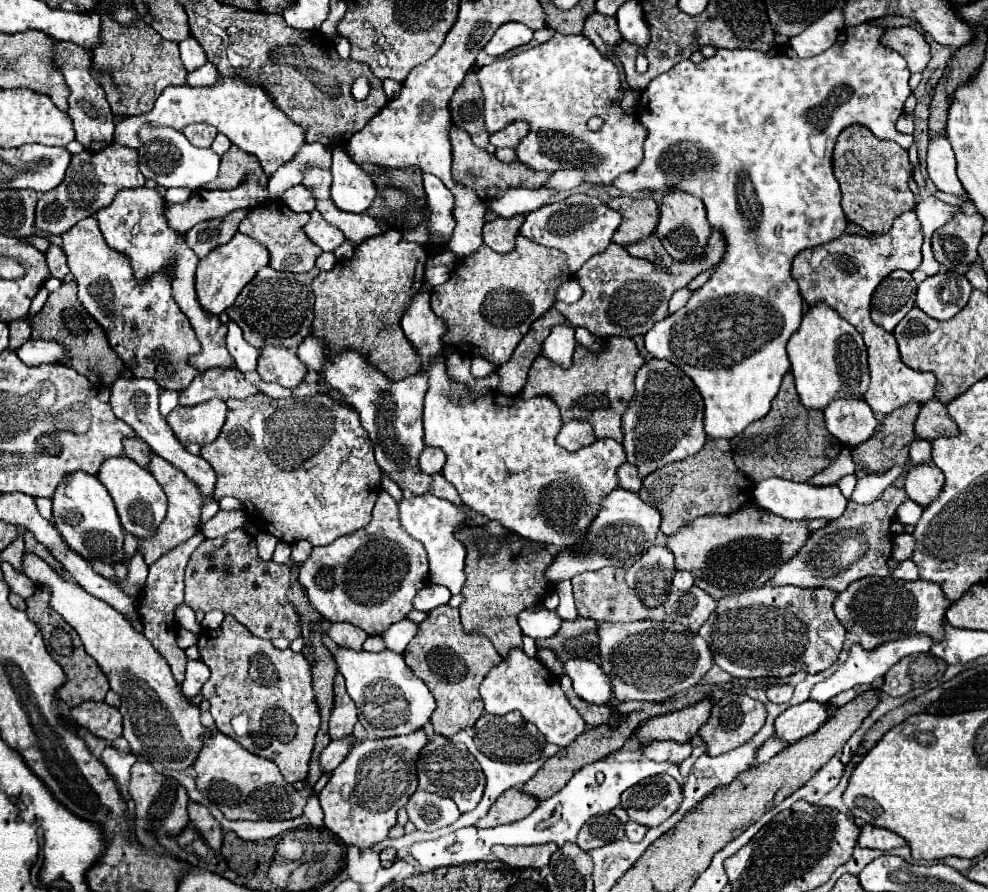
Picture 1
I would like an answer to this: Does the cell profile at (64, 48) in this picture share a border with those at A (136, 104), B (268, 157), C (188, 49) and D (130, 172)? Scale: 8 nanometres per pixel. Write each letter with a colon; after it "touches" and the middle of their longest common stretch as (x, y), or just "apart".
A: touches (107, 100)
B: touches (114, 130)
C: apart
D: touches (99, 150)

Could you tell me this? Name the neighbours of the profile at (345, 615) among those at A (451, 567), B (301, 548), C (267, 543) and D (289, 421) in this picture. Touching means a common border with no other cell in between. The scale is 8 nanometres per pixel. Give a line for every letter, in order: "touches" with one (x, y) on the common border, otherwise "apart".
A: touches (415, 539)
B: touches (308, 557)
C: apart
D: touches (354, 531)

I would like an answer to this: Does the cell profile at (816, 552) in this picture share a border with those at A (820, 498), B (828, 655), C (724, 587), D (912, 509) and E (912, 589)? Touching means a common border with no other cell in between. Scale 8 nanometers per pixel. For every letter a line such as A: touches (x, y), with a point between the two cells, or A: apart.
A: touches (841, 514)
B: touches (802, 587)
C: touches (790, 557)
D: touches (897, 507)
E: touches (861, 578)

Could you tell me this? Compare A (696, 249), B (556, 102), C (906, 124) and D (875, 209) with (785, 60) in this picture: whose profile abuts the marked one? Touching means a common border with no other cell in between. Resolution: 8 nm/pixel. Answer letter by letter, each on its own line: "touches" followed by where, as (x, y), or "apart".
A: touches (697, 197)
B: touches (642, 149)
C: touches (897, 129)
D: touches (832, 158)

